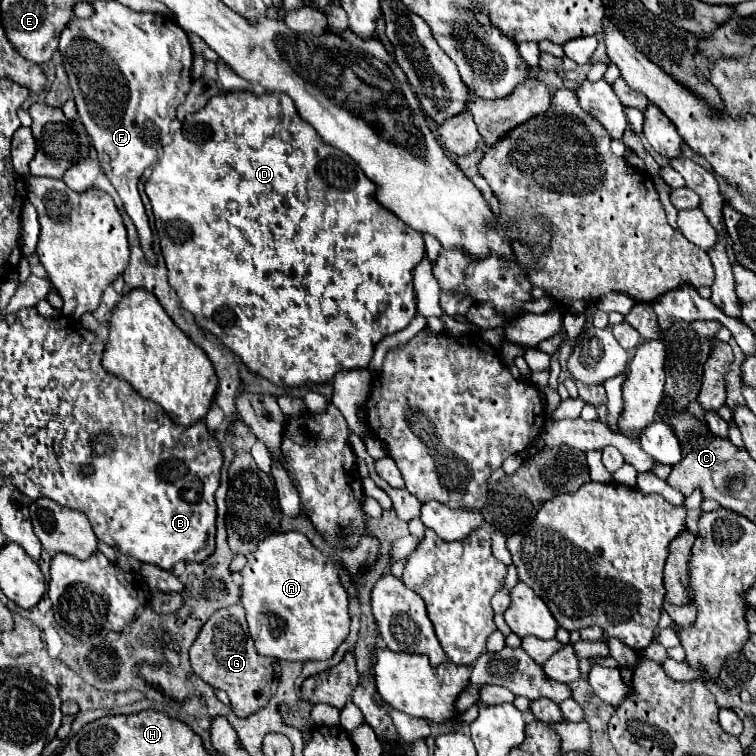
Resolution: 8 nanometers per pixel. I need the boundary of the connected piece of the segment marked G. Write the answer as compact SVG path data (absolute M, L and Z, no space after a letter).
M240 604L210 616L210 620L202 626L196 642L190 646L190 664L204 682L208 682L212 688L224 690L230 696L232 712L240 718L246 718L268 704L280 680L278 662L256 652L254 640L248 636L244 608Z

